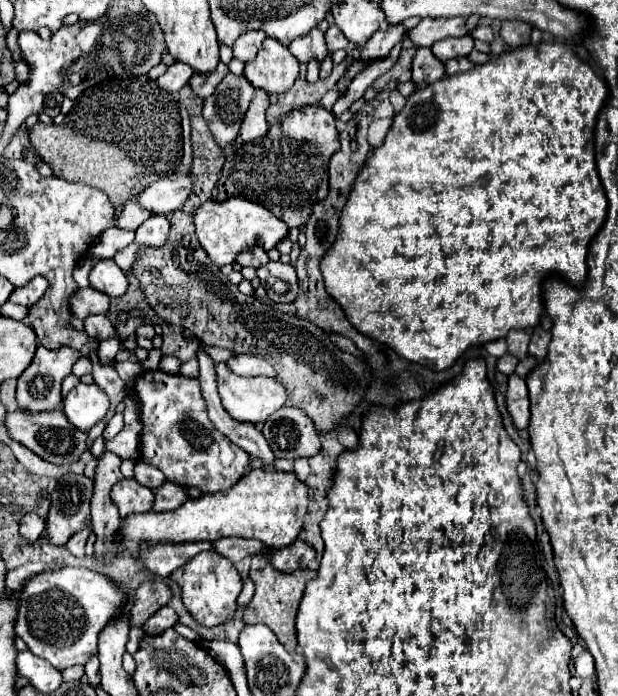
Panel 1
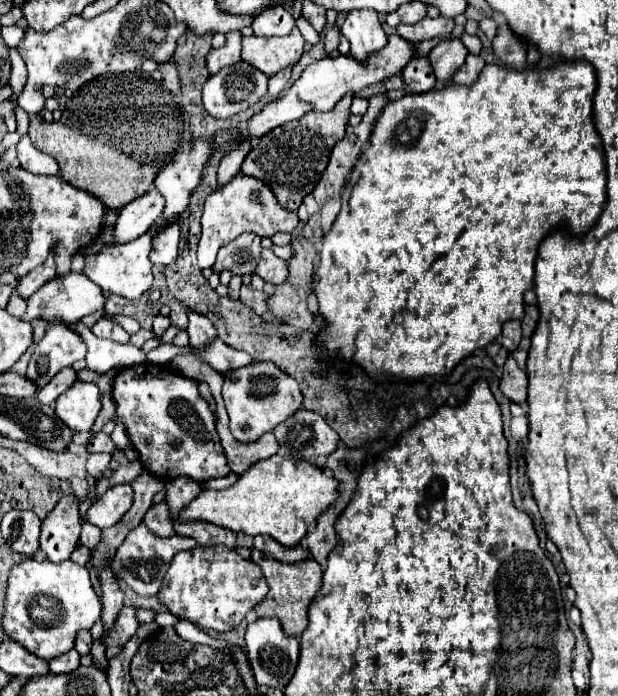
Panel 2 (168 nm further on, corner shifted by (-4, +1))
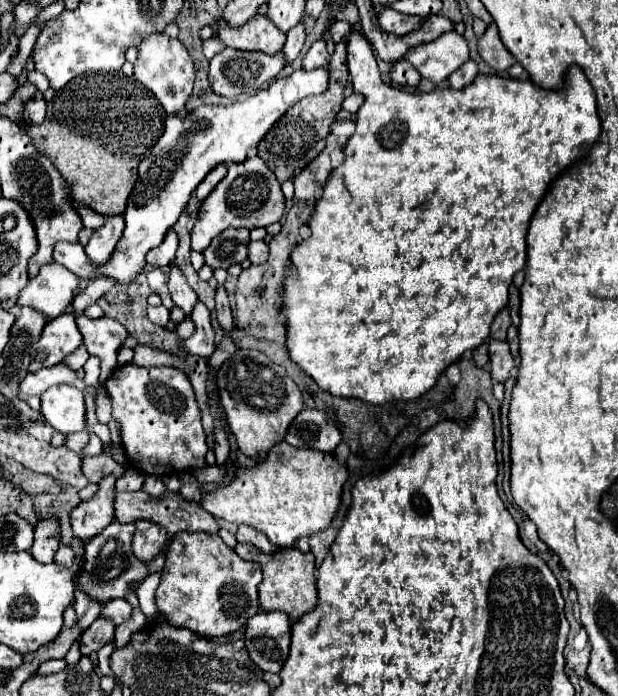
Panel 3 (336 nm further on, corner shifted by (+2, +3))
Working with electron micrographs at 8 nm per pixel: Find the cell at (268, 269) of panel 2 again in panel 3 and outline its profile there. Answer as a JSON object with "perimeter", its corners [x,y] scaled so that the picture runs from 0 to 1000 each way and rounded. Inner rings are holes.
{"perimeter":[[[422,345],[422,348],[406,348],[403,351],[403,374],[406,379],[426,379],[435,368],[435,353]]]}

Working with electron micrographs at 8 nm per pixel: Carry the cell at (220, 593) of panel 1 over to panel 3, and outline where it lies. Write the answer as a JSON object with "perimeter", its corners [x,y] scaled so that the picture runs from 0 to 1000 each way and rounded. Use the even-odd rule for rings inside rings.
{"perimeter":[[[299,761],[277,776],[251,868],[273,899],[303,902],[325,917],[351,917],[383,908],[419,879],[416,839],[422,830],[422,813],[387,802],[354,767]]]}

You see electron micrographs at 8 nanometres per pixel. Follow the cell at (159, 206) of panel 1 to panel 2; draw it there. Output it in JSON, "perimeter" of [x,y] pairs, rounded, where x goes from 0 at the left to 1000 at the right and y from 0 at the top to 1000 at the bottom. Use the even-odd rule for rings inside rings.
{"perimeter":[[[251,270],[225,282],[225,287],[215,287],[212,293],[199,296],[186,319],[186,345],[199,351],[235,336],[244,328],[244,322],[251,322],[251,316],[261,310],[264,299],[267,287]]]}

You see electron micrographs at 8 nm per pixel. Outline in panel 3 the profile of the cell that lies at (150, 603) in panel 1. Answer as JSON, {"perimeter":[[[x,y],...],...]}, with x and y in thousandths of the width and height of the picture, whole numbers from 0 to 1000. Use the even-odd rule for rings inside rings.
{"perimeter":[[[157,888],[157,894],[150,894],[144,899],[144,905],[138,905],[128,917],[128,934],[134,943],[144,943],[147,937],[157,937],[163,928],[170,928],[176,920],[183,920],[186,914],[186,897],[180,897],[176,891]]]}

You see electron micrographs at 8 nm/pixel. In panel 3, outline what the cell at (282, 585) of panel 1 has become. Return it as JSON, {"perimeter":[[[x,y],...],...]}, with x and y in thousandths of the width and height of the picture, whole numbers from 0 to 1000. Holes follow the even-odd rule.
{"perimeter":[[[383,782],[380,793],[393,805],[419,807],[426,816],[426,836],[419,839],[419,865],[426,876],[455,876],[464,879],[471,891],[484,891],[494,879],[513,871],[513,845],[510,845],[510,802],[503,793],[487,793],[484,787],[458,787],[448,796],[432,799],[409,782]]]}

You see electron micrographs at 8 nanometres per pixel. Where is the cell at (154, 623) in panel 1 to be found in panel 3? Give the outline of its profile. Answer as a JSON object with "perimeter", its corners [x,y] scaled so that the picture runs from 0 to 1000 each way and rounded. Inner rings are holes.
{"perimeter":[[[186,859],[163,874],[163,888],[173,888],[186,897],[196,897],[196,894],[209,891],[209,876],[212,876],[212,871],[199,859]]]}

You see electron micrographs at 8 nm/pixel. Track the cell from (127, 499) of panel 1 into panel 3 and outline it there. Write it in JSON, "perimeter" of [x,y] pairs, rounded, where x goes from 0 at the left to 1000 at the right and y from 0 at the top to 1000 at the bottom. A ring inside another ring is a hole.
{"perimeter":[[[170,684],[163,690],[160,707],[144,718],[131,721],[115,733],[115,761],[131,779],[157,770],[183,747],[183,716],[186,716],[186,684]]]}

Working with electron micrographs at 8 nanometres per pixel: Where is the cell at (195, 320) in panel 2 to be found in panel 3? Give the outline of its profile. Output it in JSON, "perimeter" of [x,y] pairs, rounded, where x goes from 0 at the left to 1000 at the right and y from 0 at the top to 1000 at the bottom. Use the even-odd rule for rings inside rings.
{"perimeter":[[[286,379],[273,382],[273,422],[280,428],[280,434],[299,445],[299,451],[306,454],[306,445],[312,443],[312,434],[319,434],[319,422],[312,420],[312,414],[306,411],[306,405],[299,402],[296,391],[286,385]]]}

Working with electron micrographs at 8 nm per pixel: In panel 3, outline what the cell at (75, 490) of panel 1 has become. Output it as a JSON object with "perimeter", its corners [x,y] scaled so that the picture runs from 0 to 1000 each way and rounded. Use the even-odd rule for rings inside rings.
{"perimeter":[[[66,747],[57,759],[57,776],[53,776],[53,784],[50,784],[47,796],[66,810],[86,807],[86,799],[95,787],[92,767],[95,764],[92,764],[92,750],[89,747]]]}

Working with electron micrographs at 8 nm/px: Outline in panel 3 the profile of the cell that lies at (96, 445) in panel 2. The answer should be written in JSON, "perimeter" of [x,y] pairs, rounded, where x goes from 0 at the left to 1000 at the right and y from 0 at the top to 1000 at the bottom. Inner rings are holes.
{"perimeter":[[[134,615],[121,624],[112,624],[108,632],[105,632],[105,641],[118,649],[131,649],[141,641],[141,635],[144,635],[144,621],[141,621],[141,615]]]}

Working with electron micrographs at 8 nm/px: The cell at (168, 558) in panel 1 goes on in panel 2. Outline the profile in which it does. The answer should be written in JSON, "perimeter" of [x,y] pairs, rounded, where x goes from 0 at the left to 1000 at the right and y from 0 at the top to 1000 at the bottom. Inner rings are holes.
{"perimeter":[[[228,753],[225,759],[218,759],[206,767],[202,779],[189,787],[189,796],[183,799],[180,810],[186,810],[186,825],[196,833],[202,833],[218,851],[225,851],[231,856],[248,856],[257,851],[264,828],[270,825],[280,799],[293,790],[306,790],[316,784],[319,784],[319,779],[312,773],[290,770],[290,767],[277,770],[277,773],[261,773],[261,770],[248,767],[244,761],[238,761],[235,753]]]}

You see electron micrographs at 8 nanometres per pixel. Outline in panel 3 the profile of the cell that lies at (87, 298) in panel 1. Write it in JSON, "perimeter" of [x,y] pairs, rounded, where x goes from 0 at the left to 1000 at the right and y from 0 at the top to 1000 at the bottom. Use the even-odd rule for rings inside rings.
{"perimeter":[[[73,379],[57,399],[34,417],[28,437],[31,440],[53,440],[66,445],[79,457],[92,457],[105,451],[108,440],[115,437],[121,420],[128,414],[128,399],[112,394],[105,382]]]}

